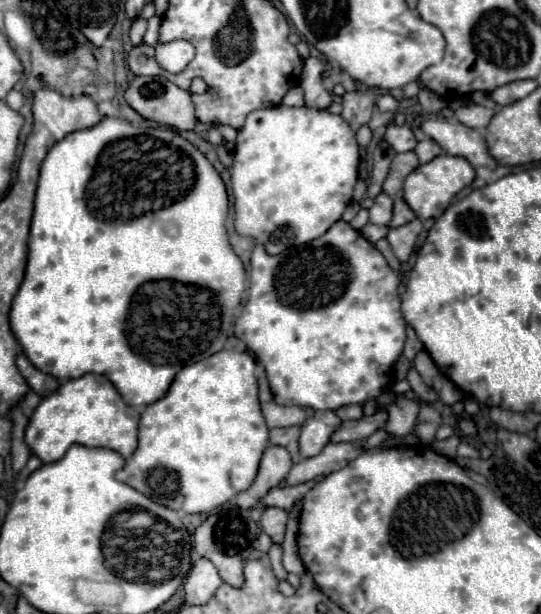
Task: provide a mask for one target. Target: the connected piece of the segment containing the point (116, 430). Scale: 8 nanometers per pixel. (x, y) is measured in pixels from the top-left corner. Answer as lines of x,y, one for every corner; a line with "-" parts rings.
88,373
62,383
58,391
40,401
28,423
26,443
44,463
58,461
74,443
84,447
112,449
122,457
130,457
136,451
138,421
138,409
126,405
116,387
104,375

